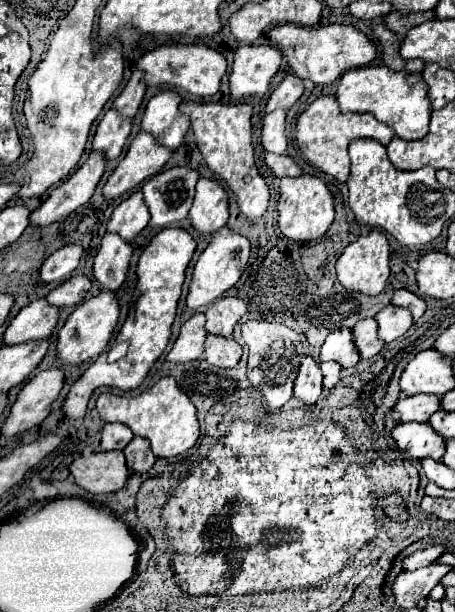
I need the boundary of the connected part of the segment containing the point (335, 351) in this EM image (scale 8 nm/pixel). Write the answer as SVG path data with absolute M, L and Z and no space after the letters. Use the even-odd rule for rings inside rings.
M336 330L336 332L328 334L326 342L320 348L320 362L324 362L324 360L334 360L342 368L356 366L360 356L352 342L350 330Z

